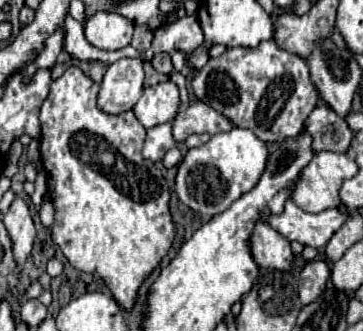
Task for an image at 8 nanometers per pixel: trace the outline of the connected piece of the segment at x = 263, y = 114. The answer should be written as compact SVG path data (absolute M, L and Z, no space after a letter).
M262 41L254 49L246 47L230 47L220 57L210 57L208 63L198 69L192 77L192 91L198 101L214 107L218 113L226 115L232 125L246 127L254 131L258 139L264 143L282 143L282 139L290 139L298 135L304 127L306 117L318 103L318 91L308 77L308 65L302 57L282 51L274 41Z

